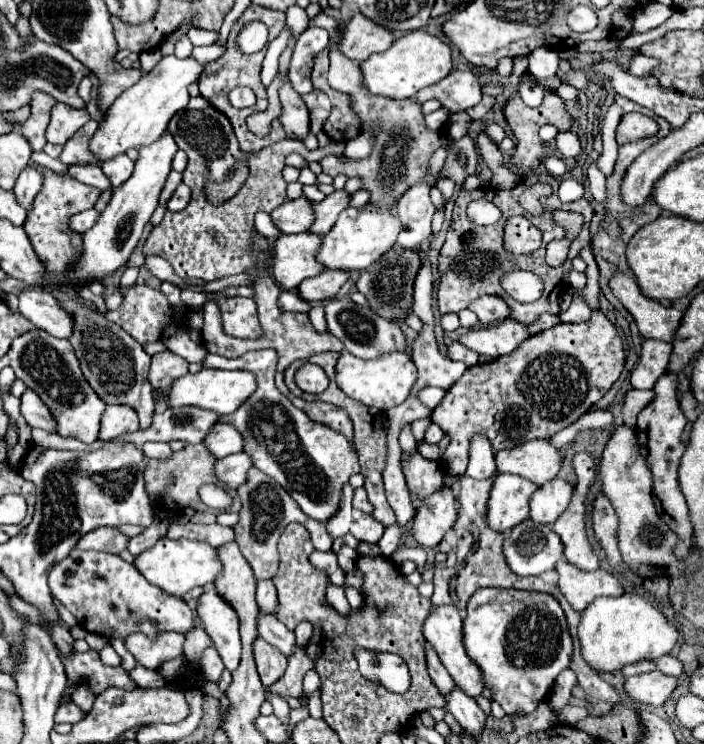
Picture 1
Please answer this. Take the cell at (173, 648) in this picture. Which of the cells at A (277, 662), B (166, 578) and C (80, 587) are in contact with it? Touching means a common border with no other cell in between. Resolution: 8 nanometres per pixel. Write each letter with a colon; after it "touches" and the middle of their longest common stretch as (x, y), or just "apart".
A: apart
B: apart
C: touches (150, 638)

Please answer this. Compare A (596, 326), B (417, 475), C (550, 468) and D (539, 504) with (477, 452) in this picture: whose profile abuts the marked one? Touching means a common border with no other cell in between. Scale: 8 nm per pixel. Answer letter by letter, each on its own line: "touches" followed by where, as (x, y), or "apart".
A: touches (469, 443)
B: apart
C: touches (493, 463)
D: apart

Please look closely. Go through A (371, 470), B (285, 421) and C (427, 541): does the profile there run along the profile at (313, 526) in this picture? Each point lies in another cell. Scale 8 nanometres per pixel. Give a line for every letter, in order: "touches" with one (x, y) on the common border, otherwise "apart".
A: apart
B: touches (289, 494)
C: apart

